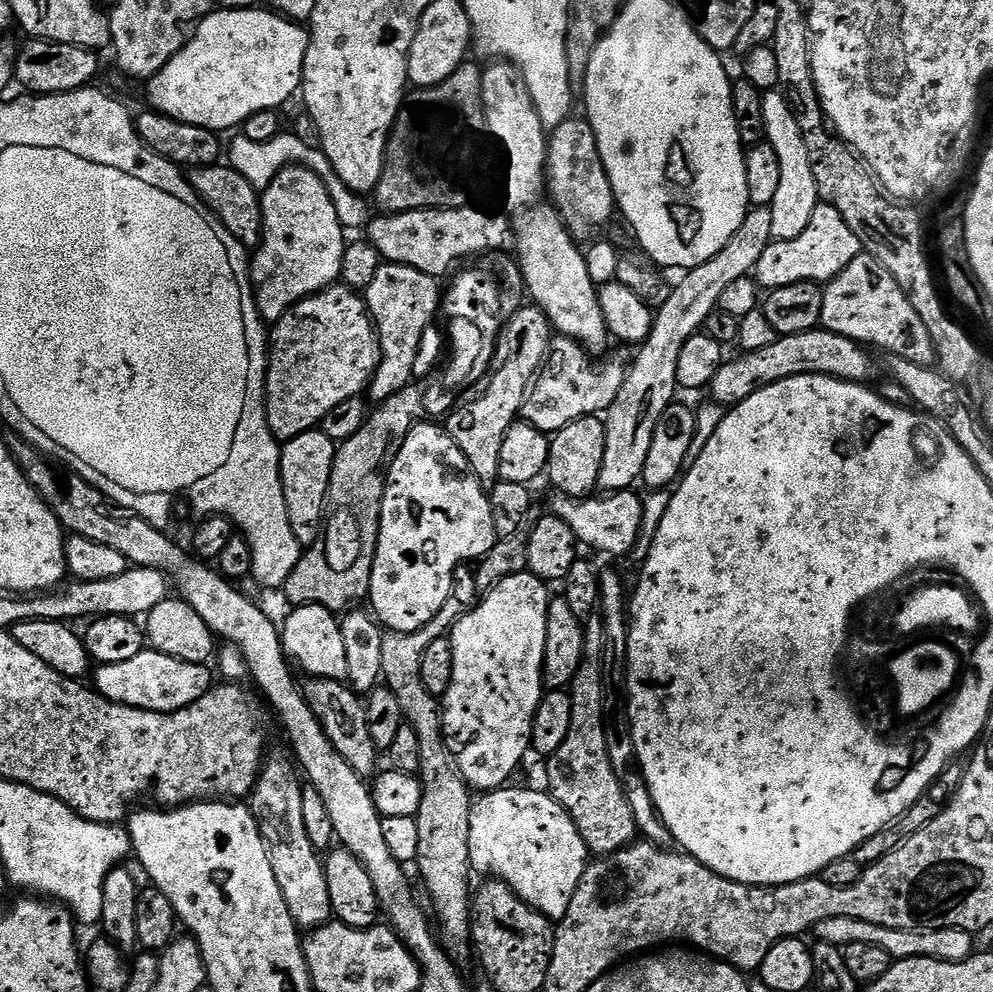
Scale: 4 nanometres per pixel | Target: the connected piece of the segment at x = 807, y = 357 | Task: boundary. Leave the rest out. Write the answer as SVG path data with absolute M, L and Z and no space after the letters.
M823 326L806 330L806 334L777 336L770 346L762 346L762 350L744 352L737 360L725 359L718 374L714 374L710 396L717 404L735 406L750 398L750 394L795 376L832 376L836 380L847 380L850 384L868 386L876 376L876 364L871 354L865 345L829 332Z

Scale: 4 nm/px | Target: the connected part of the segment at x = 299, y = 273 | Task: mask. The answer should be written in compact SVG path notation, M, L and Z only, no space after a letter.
M293 166L284 168L274 178L274 182L270 182L268 188L263 189L260 197L260 209L262 210L262 222L264 230L260 238L260 245L254 249L254 255L250 260L250 279L256 297L256 308L260 311L260 318L265 322L275 322L285 316L299 300L305 300L307 296L313 296L316 292L322 291L324 288L331 288L341 279L340 271L342 270L343 254L346 247L346 230L340 224L340 209L337 201L334 199L334 192L324 185L324 180L316 172L311 172L313 169L308 166Z

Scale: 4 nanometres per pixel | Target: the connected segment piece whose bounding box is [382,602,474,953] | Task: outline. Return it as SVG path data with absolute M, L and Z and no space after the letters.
M455 603L442 606L440 613L422 630L413 632L385 631L382 642L382 677L383 683L394 694L402 705L402 714L406 723L418 734L421 743L422 762L419 778L424 785L422 806L418 806L415 816L418 822L418 867L428 887L428 894L436 906L440 918L438 926L444 930L443 939L453 953L464 952L470 948L474 936L474 869L470 858L470 814L474 803L473 789L469 788L456 765L456 758L450 741L444 734L444 717L442 704L437 697L426 690L424 681L424 659L426 648L434 638L442 638L451 633L458 619Z

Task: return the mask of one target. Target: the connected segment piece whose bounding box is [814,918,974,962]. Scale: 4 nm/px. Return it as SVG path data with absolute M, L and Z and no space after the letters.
M826 918L816 924L814 936L819 943L832 944L841 950L850 942L874 942L874 946L882 946L882 950L886 950L897 960L925 956L926 958L942 958L946 962L962 962L974 952L973 933L957 928L911 932L910 930L894 930L886 926L874 926L874 922L862 922L854 918Z

